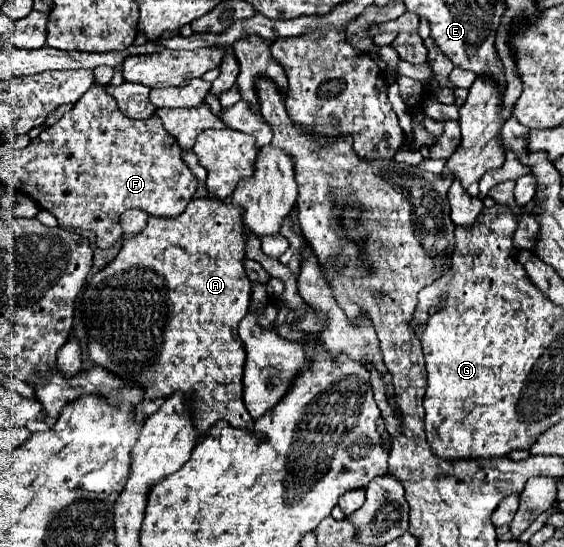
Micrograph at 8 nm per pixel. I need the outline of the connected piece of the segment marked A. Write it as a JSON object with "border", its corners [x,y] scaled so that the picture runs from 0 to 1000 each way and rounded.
{"border":[[[340,364],[333,378],[326,382],[323,393],[316,397],[262,397],[262,411],[255,422],[245,430],[223,437],[209,459],[209,466],[181,488],[174,499],[163,503],[163,510],[145,525],[142,536],[142,558],[145,558],[145,576],[152,590],[152,616],[156,616],[156,653],[167,667],[191,675],[202,682],[209,693],[227,697],[227,700],[245,700],[255,707],[255,733],[277,733],[277,729],[298,729],[309,718],[323,718],[333,744],[337,744],[339,766],[349,784],[351,804],[356,806],[388,766],[401,770],[411,781],[426,784],[450,784],[450,766],[433,744],[429,729],[429,686],[433,686],[433,631],[418,609],[422,590],[436,576],[443,561],[443,536],[447,536],[447,517],[433,499],[429,488],[433,473],[433,411],[429,411],[429,382],[408,375],[408,371],[387,371],[376,364]]]}

